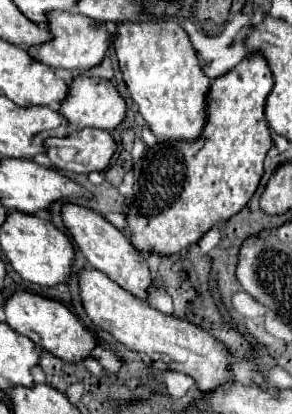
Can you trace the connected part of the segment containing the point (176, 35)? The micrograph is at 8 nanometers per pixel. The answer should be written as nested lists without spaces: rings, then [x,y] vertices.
[[[146,18],[138,22],[122,22],[116,30],[116,54],[120,60],[120,70],[128,86],[130,98],[138,104],[138,112],[152,130],[158,142],[170,140],[196,140],[200,138],[206,124],[206,94],[210,90],[210,78],[204,74],[196,52],[190,44],[188,34],[178,22],[162,18]]]

